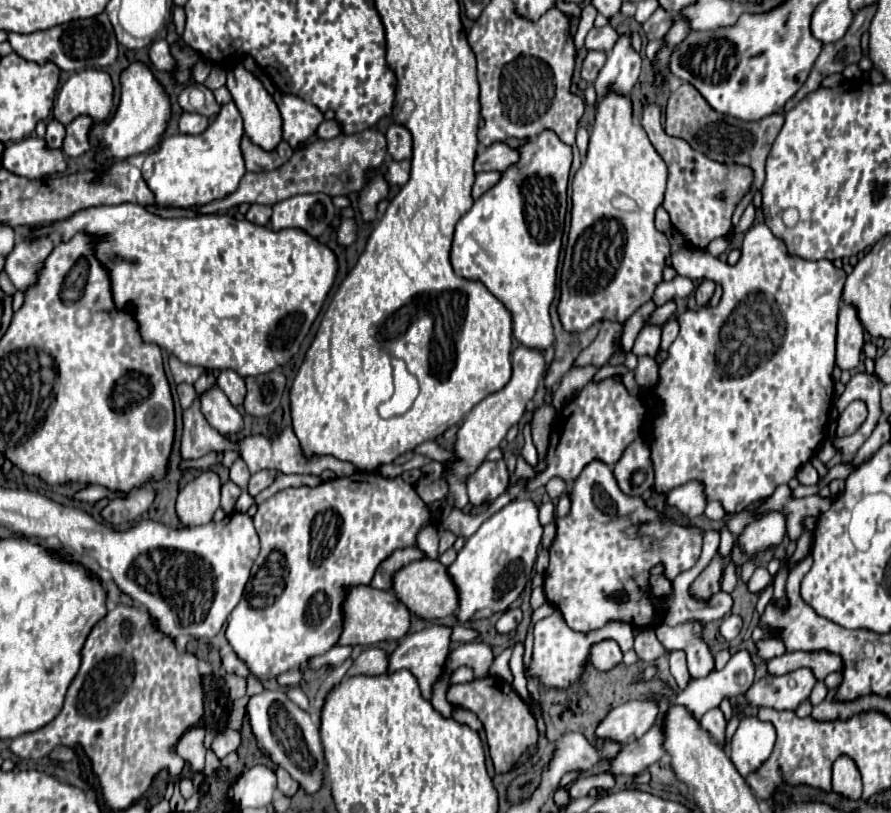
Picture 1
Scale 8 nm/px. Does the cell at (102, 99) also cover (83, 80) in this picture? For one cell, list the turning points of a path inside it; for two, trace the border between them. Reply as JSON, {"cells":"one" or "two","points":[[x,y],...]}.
{"cells":"one","points":[[98,101],[92,81]]}

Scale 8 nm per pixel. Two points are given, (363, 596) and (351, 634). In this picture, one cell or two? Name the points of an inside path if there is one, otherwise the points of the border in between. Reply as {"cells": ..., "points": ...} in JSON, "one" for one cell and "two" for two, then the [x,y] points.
{"cells":"one","points":[[357,614]]}

